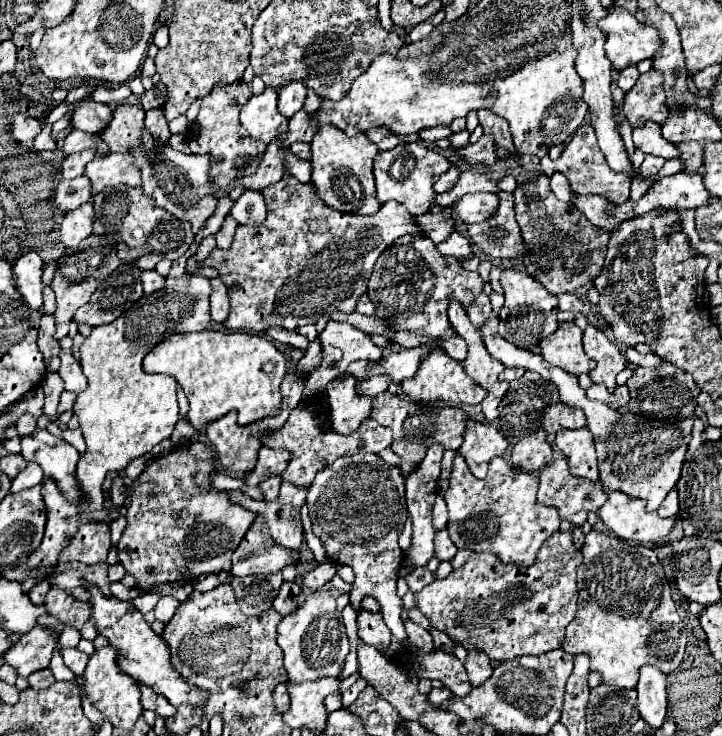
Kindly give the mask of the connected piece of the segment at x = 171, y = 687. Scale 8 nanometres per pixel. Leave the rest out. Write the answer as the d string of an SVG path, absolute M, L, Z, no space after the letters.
M89 588L89 604L91 604L91 620L95 620L99 636L105 636L109 640L109 646L117 648L117 668L123 674L129 674L139 684L145 684L153 688L157 694L163 694L173 706L179 706L181 702L191 706L203 706L207 700L207 692L199 690L197 686L185 684L185 680L171 668L169 662L169 648L163 642L161 636L157 636L151 626L143 620L143 614L127 600L117 600L115 596L103 596L99 590Z

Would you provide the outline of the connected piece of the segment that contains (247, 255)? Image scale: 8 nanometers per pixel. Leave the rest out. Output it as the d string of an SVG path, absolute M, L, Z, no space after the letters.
M285 174L277 184L265 188L263 198L267 202L265 222L259 226L239 224L231 248L213 248L203 260L203 266L219 270L219 278L229 290L231 312L223 322L223 326L229 330L265 332L271 326L295 330L305 324L315 324L321 316L329 316L333 312L353 312L359 296L367 290L367 280L379 254L397 238L405 234L419 234L413 216L399 202L389 200L381 204L379 212L373 216L337 212L317 196L313 184L301 184L291 174Z

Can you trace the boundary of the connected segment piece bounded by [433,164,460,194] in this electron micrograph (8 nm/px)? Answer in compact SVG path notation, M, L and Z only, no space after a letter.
M455 164L451 165L451 168L449 168L445 174L441 174L441 176L439 176L439 180L433 184L433 186L435 186L435 192L437 192L437 194L441 194L441 192L451 190L451 188L457 184L459 176L460 168Z

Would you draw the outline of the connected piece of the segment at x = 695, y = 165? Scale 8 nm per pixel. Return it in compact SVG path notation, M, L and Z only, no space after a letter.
M679 142L675 144L681 152L679 160L683 162L683 172L701 172L703 164L703 146L699 142Z

